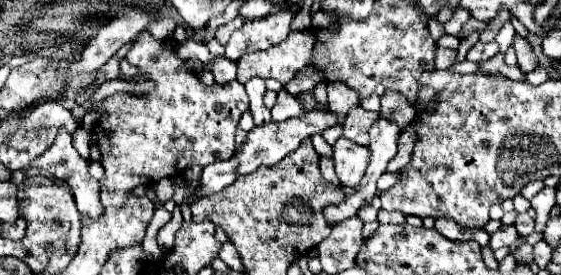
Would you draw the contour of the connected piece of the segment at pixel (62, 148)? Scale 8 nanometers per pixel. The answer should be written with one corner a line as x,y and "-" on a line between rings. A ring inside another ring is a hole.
58,133
54,145
34,161
34,169
64,179
72,187
77,209
90,219
100,219
104,207
100,203
100,182
88,175
88,161
72,147
70,133

